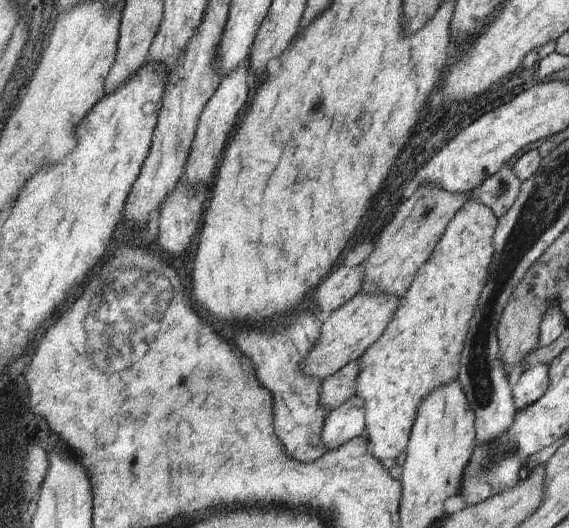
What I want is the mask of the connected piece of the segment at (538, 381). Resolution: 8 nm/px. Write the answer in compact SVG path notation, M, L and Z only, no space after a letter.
M540 363L534 368L524 368L511 390L515 412L536 402L544 394L548 383L547 364Z

